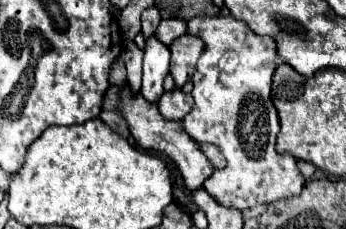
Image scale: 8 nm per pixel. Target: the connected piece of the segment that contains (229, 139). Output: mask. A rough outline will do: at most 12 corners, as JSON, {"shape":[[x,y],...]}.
{"shape":[[232,16],[204,42],[184,130],[226,158],[204,188],[246,210],[296,196],[276,152],[276,44]]}

